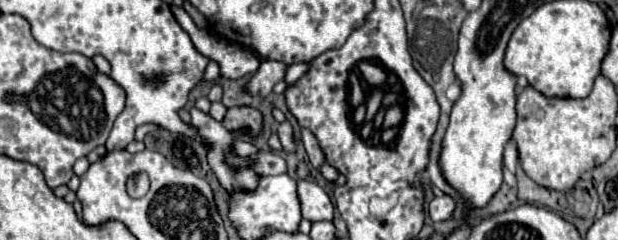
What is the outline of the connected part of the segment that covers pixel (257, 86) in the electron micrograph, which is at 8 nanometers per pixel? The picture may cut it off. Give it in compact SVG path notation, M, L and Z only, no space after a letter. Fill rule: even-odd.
M261 60L263 66L257 68L257 72L253 74L251 82L249 82L249 92L251 94L259 94L261 98L269 96L275 82L283 80L285 78L285 72L287 72L287 64L283 62L275 62L275 60Z

